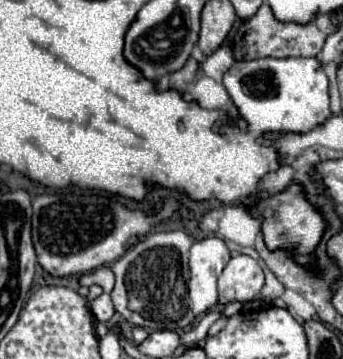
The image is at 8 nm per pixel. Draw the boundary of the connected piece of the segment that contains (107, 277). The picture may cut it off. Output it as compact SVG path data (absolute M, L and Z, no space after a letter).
M107 266L97 268L95 272L83 274L83 276L79 278L79 284L81 284L81 286L93 286L93 284L97 284L97 286L103 288L103 292L111 292L111 290L113 290L113 272L109 272Z

